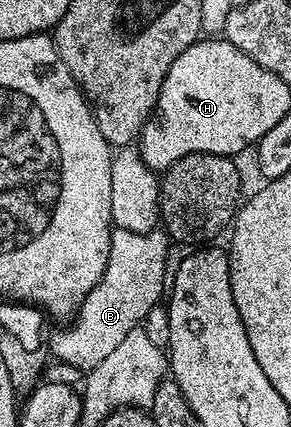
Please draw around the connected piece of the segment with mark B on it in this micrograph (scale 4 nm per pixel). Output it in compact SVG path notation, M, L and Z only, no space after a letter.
M113 228L106 271L80 304L72 327L58 330L53 337L51 334L51 356L69 361L76 369L89 371L112 354L130 331L141 328L150 309L161 304L166 293L164 272L168 269L168 245L170 238L163 231L139 233Z

